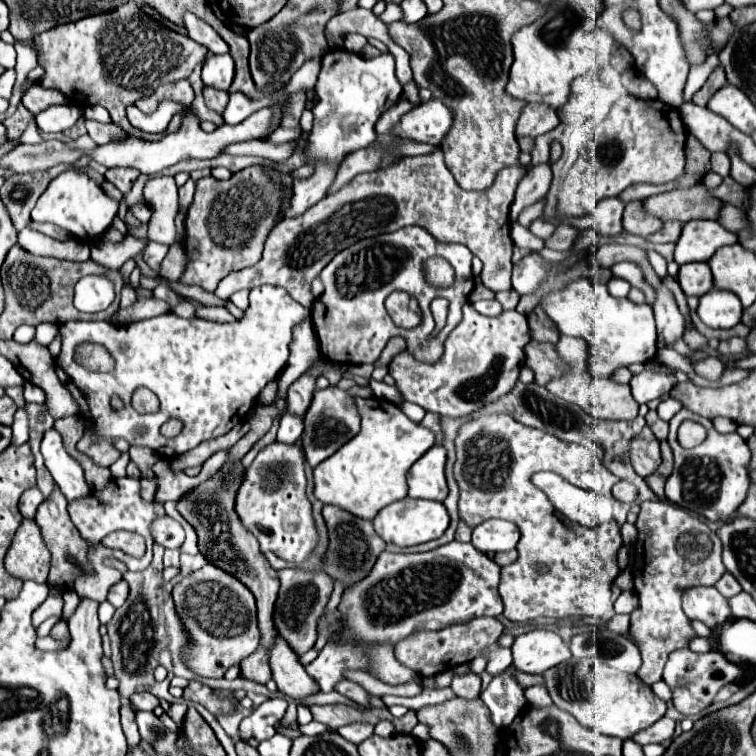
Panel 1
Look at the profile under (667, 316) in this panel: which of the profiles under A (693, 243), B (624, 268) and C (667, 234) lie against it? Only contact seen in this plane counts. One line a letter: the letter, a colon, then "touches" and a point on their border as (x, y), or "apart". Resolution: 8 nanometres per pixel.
A: apart
B: touches (654, 296)
C: apart

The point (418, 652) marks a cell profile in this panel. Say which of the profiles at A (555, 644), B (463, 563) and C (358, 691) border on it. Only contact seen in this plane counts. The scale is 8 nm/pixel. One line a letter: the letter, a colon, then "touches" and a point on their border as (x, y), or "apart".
A: touches (512, 656)
B: touches (444, 627)
C: apart

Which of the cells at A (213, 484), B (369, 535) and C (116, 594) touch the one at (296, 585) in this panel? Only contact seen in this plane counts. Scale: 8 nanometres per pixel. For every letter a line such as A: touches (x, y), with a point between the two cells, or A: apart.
A: touches (274, 603)
B: touches (329, 575)
C: apart

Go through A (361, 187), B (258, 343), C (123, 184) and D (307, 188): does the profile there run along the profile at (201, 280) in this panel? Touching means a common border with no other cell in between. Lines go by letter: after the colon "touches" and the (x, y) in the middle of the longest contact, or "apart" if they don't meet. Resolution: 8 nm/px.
A: touches (252, 264)
B: apart
C: apart
D: touches (288, 203)

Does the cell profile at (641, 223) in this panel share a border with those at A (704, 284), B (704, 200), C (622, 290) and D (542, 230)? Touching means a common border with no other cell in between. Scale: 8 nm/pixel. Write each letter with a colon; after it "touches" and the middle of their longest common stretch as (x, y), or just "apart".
A: apart
B: touches (651, 214)
C: apart
D: apart

